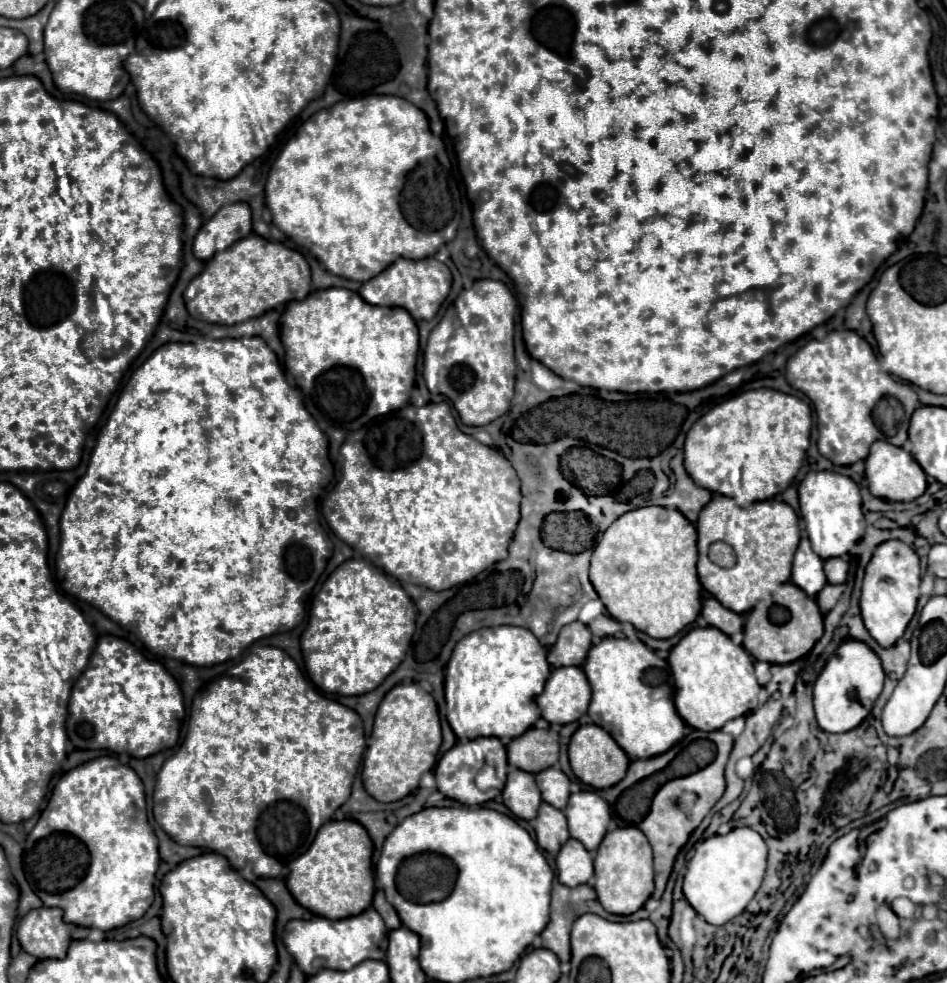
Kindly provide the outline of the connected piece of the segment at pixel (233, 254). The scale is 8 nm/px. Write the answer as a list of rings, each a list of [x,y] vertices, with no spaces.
[[[248,235],[206,261],[202,273],[196,275],[184,291],[184,303],[196,319],[236,325],[260,317],[288,301],[304,299],[310,293],[310,283],[310,267],[302,253],[288,249],[282,243],[266,241],[260,235]]]

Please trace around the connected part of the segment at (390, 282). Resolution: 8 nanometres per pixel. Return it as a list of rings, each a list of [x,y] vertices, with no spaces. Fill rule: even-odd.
[[[434,257],[426,259],[398,259],[380,275],[372,277],[360,287],[360,295],[364,301],[372,305],[386,305],[386,307],[404,307],[416,321],[432,319],[440,309],[442,301],[448,297],[452,285],[450,269]]]

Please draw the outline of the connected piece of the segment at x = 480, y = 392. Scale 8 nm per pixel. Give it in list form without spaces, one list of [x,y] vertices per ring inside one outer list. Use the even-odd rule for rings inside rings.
[[[478,279],[470,289],[464,289],[458,295],[454,305],[446,311],[444,319],[432,329],[428,337],[424,351],[424,375],[430,377],[430,373],[438,373],[436,393],[446,395],[452,401],[464,425],[488,425],[510,409],[516,375],[513,341],[516,311],[515,298],[502,281]]]

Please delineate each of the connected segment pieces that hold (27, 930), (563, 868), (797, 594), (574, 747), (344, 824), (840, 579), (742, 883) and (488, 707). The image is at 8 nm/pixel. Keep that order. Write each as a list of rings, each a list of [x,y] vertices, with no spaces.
[[[40,907],[26,913],[16,929],[22,949],[36,959],[62,959],[70,945],[70,929],[62,921],[62,909]]]
[[[568,839],[566,845],[560,849],[556,857],[556,867],[558,867],[558,881],[568,887],[588,883],[594,875],[592,855],[576,839]]]
[[[784,583],[780,585],[774,593],[772,593],[772,601],[780,607],[786,607],[790,611],[790,619],[782,625],[774,625],[774,623],[762,623],[762,609],[754,607],[748,613],[748,621],[744,627],[744,649],[758,661],[766,661],[766,663],[792,663],[800,657],[804,657],[814,643],[822,637],[824,627],[822,627],[822,613],[818,609],[818,605],[806,597],[806,593],[802,593],[802,589],[798,589],[794,583]]]
[[[594,723],[578,727],[578,731],[570,739],[568,755],[570,755],[570,765],[572,765],[574,775],[582,783],[586,783],[594,789],[606,789],[606,787],[616,785],[618,781],[624,779],[626,769],[630,765],[630,759],[626,757],[624,749],[618,747],[618,743],[610,737],[610,733],[606,733],[602,727],[594,725]]]
[[[352,819],[328,821],[318,831],[310,849],[290,863],[286,885],[294,899],[316,915],[344,919],[362,913],[372,905],[374,897],[372,839],[368,831]]]
[[[832,557],[824,561],[824,569],[826,569],[828,583],[844,583],[848,573],[848,561],[842,557]]]
[[[750,827],[732,829],[726,835],[714,835],[696,847],[684,875],[684,895],[688,903],[712,925],[724,925],[740,915],[760,889],[766,871],[768,847]]]
[[[514,625],[500,627],[482,627],[458,641],[452,657],[446,665],[446,717],[460,741],[476,739],[476,737],[498,737],[498,739],[514,739],[530,729],[536,719],[540,719],[540,709],[536,705],[536,697],[542,693],[546,679],[550,677],[550,665],[546,661],[546,649],[534,637],[532,631]]]

